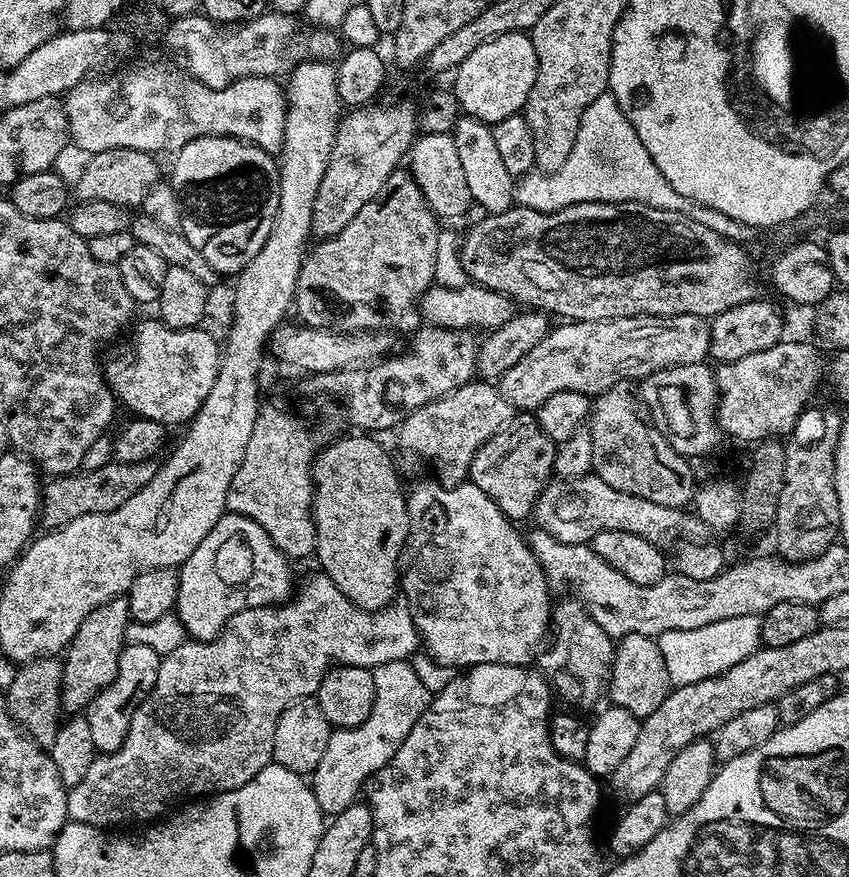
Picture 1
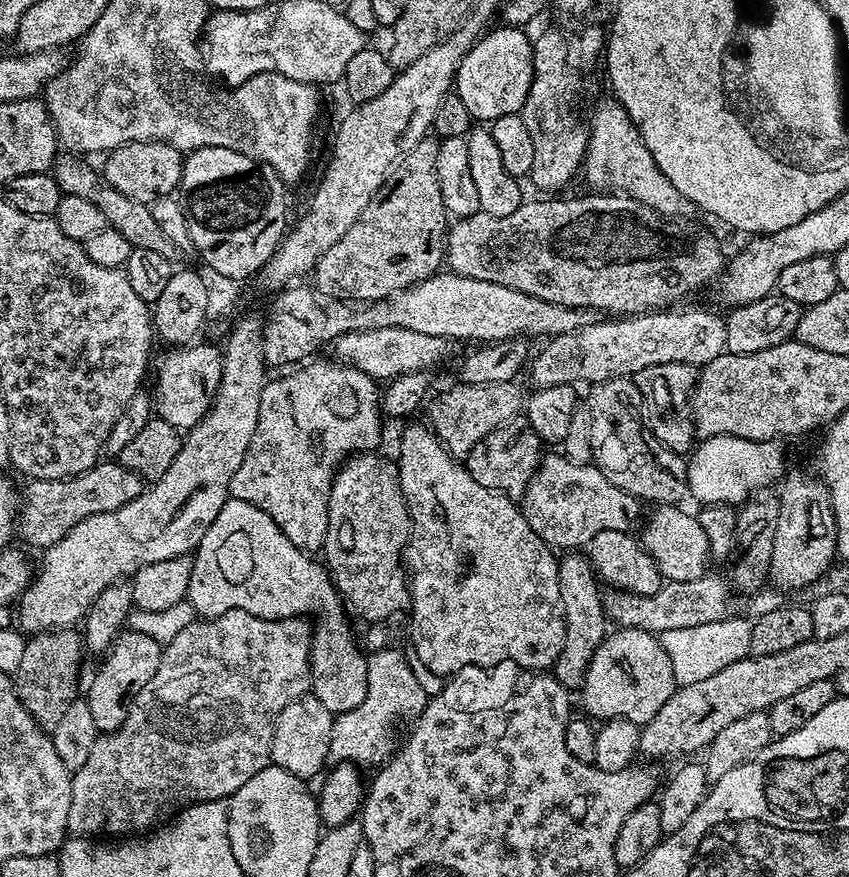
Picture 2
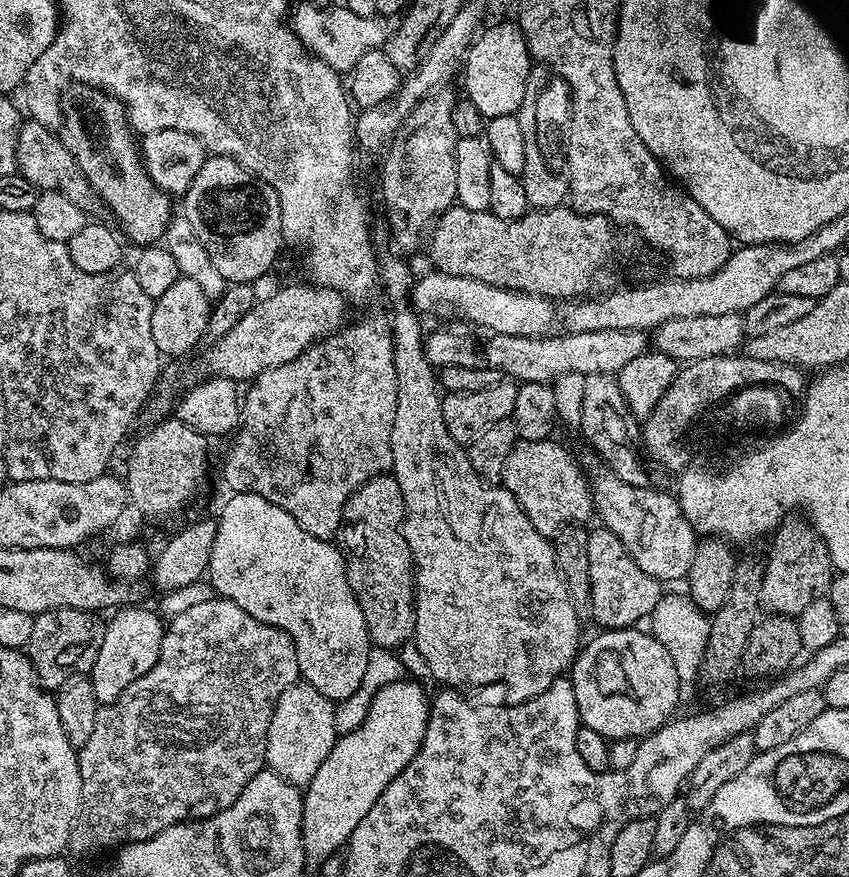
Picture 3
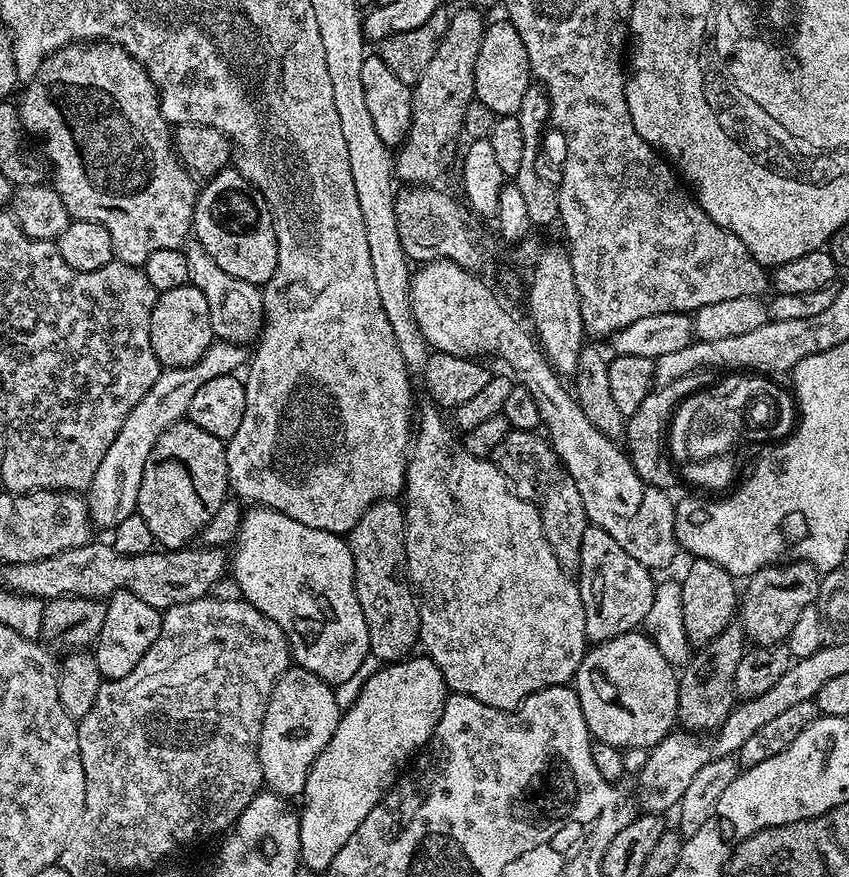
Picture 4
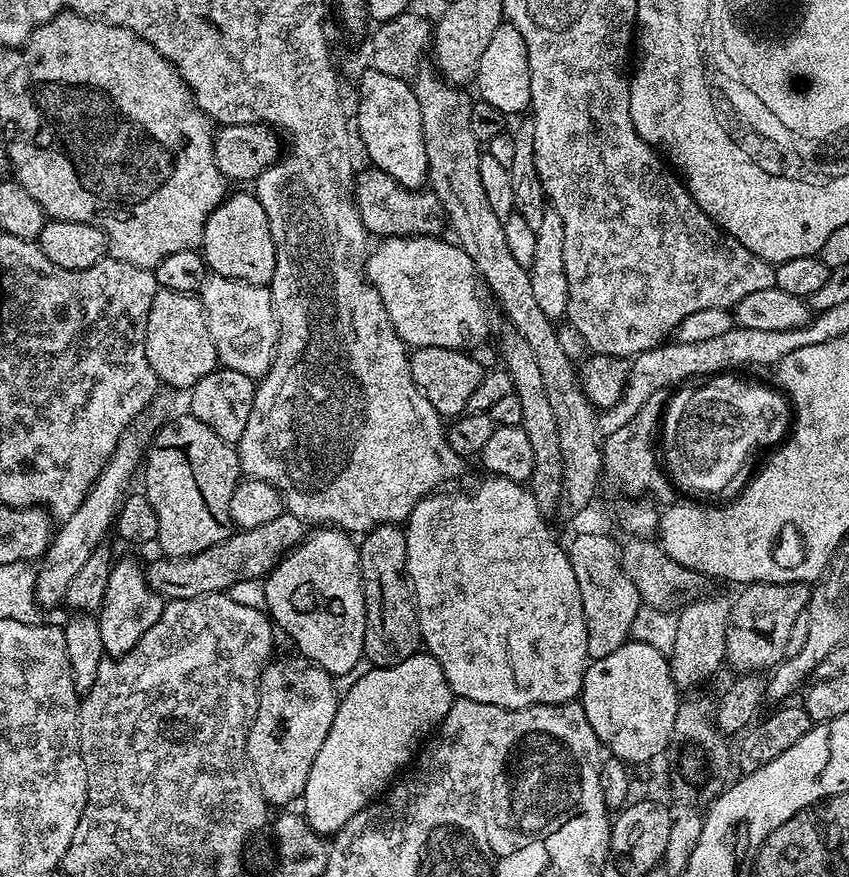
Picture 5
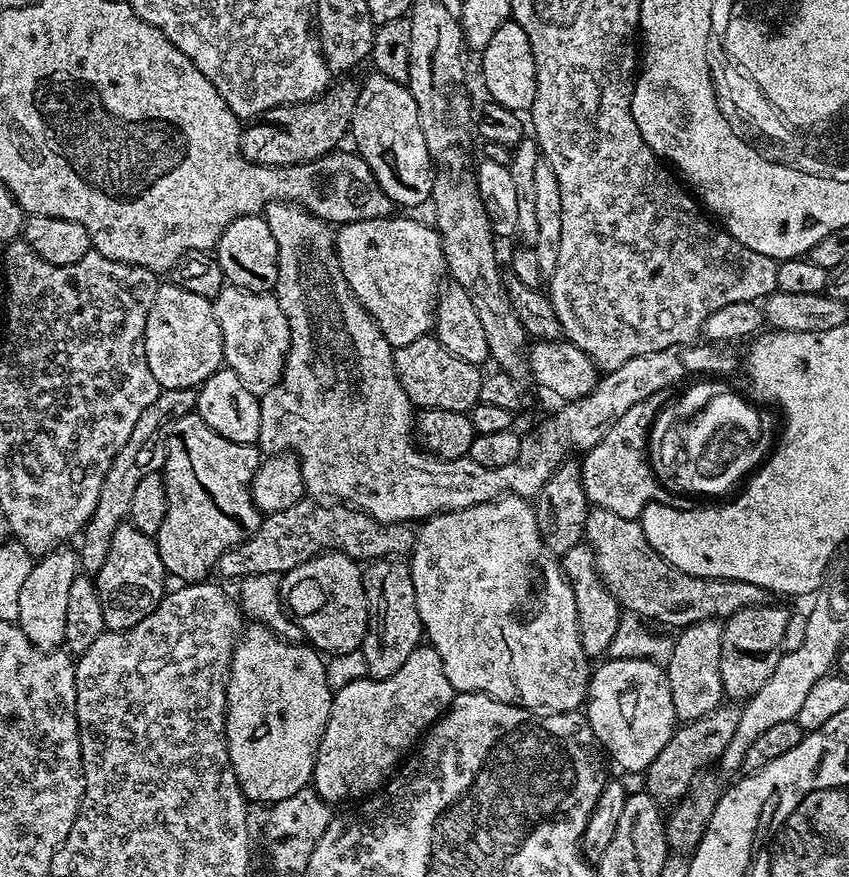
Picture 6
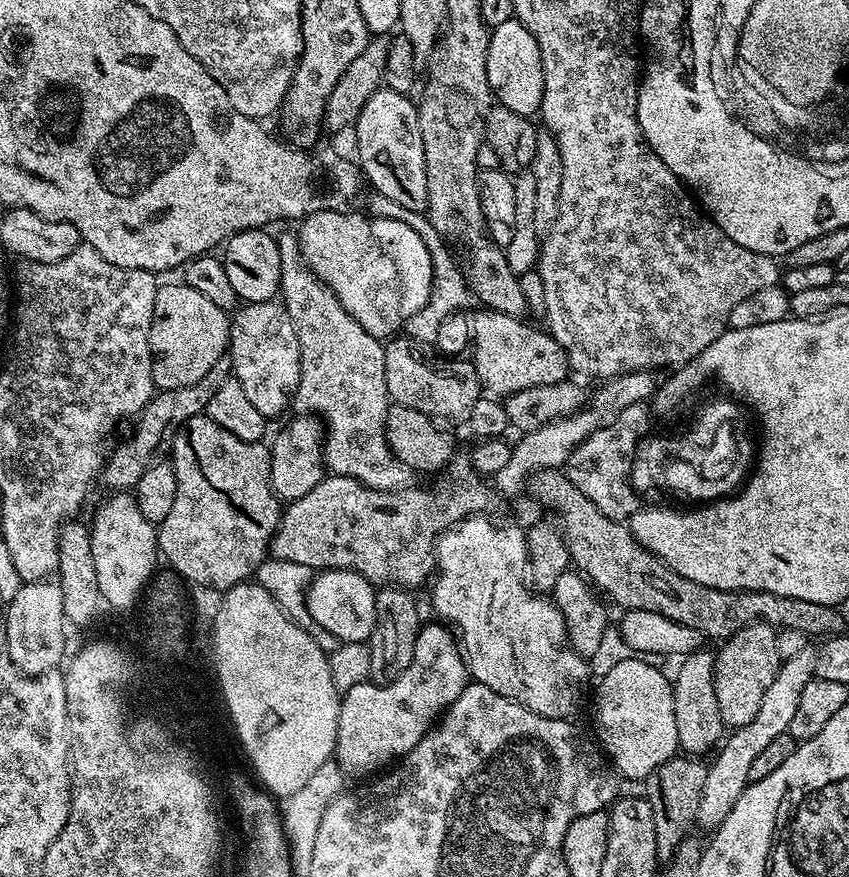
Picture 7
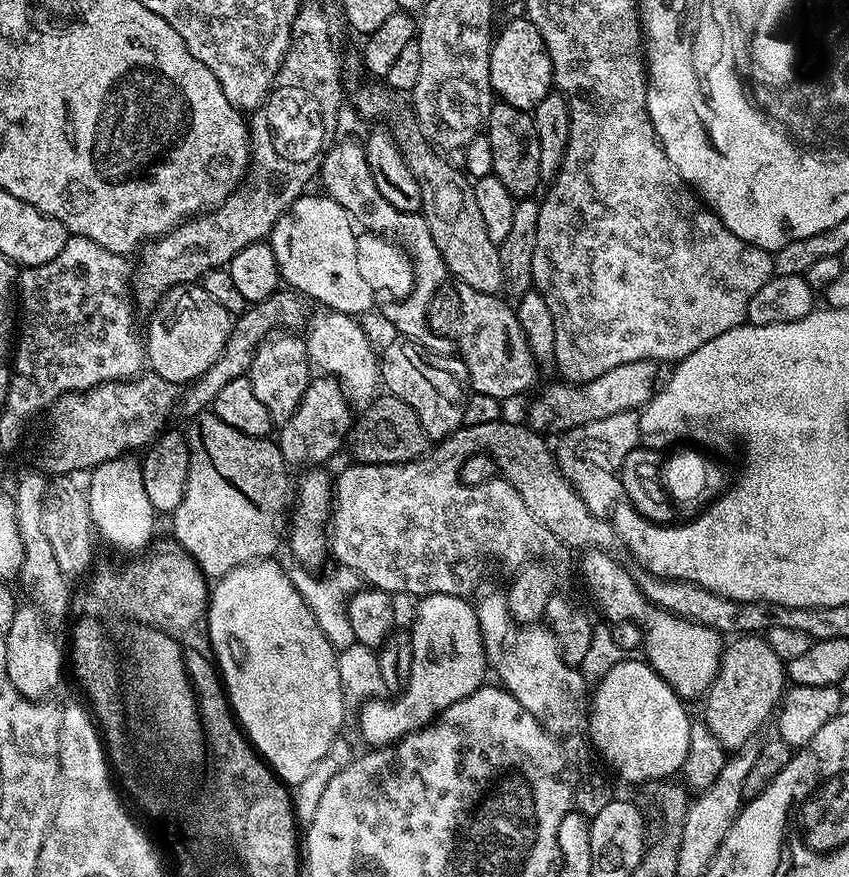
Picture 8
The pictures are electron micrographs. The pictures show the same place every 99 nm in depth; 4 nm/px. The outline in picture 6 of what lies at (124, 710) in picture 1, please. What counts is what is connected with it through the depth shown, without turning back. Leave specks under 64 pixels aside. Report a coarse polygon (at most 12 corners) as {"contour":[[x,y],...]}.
{"contour":[[130,522],[94,573],[105,629],[125,632],[166,595],[155,539]]}

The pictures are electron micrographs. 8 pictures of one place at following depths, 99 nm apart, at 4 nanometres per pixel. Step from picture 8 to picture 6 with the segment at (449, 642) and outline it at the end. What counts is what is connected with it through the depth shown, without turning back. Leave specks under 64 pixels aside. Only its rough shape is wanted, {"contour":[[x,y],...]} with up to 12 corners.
{"contour":[[416,648],[335,690],[311,787],[373,795],[453,695]]}

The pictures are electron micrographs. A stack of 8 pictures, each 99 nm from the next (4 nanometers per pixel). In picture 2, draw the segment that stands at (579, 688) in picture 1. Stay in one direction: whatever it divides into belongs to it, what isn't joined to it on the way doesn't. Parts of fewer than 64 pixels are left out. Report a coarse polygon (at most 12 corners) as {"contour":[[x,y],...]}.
{"contour":[[559,557],[566,638],[554,675],[583,685],[606,635],[602,588],[592,561]]}

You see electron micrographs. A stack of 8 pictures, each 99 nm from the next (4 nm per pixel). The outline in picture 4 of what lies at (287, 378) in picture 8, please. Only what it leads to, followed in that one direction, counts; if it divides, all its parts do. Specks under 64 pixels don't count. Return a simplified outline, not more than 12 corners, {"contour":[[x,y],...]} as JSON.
{"contour":[[199,242],[183,254],[206,294],[213,337],[255,341],[264,297],[226,274]]}

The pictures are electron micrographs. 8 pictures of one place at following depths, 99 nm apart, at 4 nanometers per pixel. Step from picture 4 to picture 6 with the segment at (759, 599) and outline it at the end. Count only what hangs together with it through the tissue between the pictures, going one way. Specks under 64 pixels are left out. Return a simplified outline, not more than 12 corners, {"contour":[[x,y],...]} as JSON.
{"contour":[[775,602],[723,621],[720,673],[748,701],[785,654],[789,609]]}

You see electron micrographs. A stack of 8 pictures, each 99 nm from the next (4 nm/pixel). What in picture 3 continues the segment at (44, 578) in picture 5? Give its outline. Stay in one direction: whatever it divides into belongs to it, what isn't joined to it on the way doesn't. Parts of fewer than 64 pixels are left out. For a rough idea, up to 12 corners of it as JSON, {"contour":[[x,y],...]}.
{"contour":[[312,282],[257,299],[197,377],[251,382],[345,327],[344,293]]}

